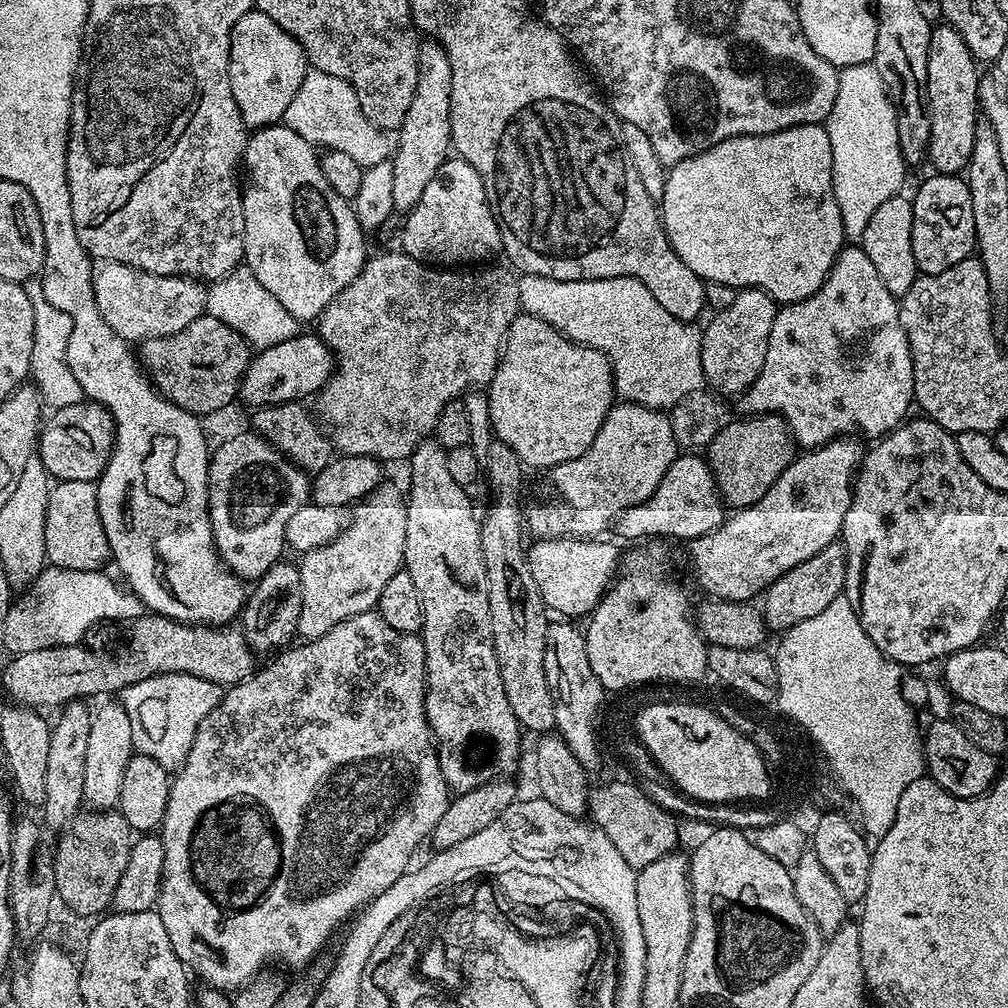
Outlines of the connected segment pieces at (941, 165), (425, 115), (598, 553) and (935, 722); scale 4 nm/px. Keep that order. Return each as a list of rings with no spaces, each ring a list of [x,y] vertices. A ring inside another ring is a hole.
[[[943,22],[937,23],[932,30],[932,37],[928,43],[928,61],[926,62],[926,90],[928,91],[928,113],[932,121],[930,122],[930,142],[926,153],[927,163],[932,163],[937,173],[940,174],[960,174],[968,167],[968,159],[974,150],[974,130],[976,129],[976,121],[978,119],[978,82],[982,75],[981,69],[978,70],[978,62],[970,54],[970,50],[966,46],[966,42],[962,42],[962,34],[958,34],[958,30],[954,30],[949,24]]]
[[[424,38],[420,41],[418,50],[418,82],[412,91],[410,98],[410,110],[406,110],[404,120],[401,122],[397,139],[394,144],[394,155],[391,157],[393,166],[394,182],[392,185],[393,206],[400,214],[407,214],[414,206],[418,206],[418,198],[422,198],[422,190],[434,178],[438,166],[442,166],[445,160],[449,159],[452,148],[452,119],[450,118],[450,60],[446,50],[431,38]]]
[[[562,536],[558,540],[540,538],[535,543],[533,548],[531,545],[527,549],[526,555],[530,574],[534,574],[534,582],[538,582],[545,608],[549,613],[556,615],[557,612],[560,618],[587,617],[617,579],[622,564],[621,549],[607,544],[604,538]]]
[[[933,719],[929,728],[922,732],[924,742],[924,766],[927,775],[942,790],[954,794],[958,798],[974,798],[983,796],[998,775],[998,760],[995,755],[982,746],[974,746],[966,734],[951,719]]]

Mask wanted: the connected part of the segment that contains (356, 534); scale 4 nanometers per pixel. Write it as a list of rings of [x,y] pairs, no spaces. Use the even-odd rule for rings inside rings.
[[[384,482],[373,488],[359,504],[351,509],[348,525],[344,527],[338,538],[334,538],[334,542],[326,546],[318,546],[318,550],[310,550],[299,557],[302,610],[298,614],[296,630],[305,641],[318,639],[334,626],[338,626],[338,622],[346,622],[358,614],[373,611],[386,582],[390,582],[390,578],[394,578],[394,574],[401,571],[406,550],[408,506],[401,489],[399,492],[394,485],[388,483]]]

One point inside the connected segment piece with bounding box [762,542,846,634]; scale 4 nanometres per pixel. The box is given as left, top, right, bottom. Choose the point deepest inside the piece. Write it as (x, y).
(800, 593)

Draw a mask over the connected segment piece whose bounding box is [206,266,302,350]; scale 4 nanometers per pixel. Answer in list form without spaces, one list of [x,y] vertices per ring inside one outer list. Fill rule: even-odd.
[[[247,266],[235,268],[208,288],[206,312],[218,318],[218,322],[226,322],[230,330],[238,330],[246,343],[256,350],[278,346],[278,342],[286,342],[286,338],[294,338],[302,332],[301,321],[296,320],[294,314],[290,314],[290,310],[286,310],[286,306],[258,282],[258,278],[254,278]]]

